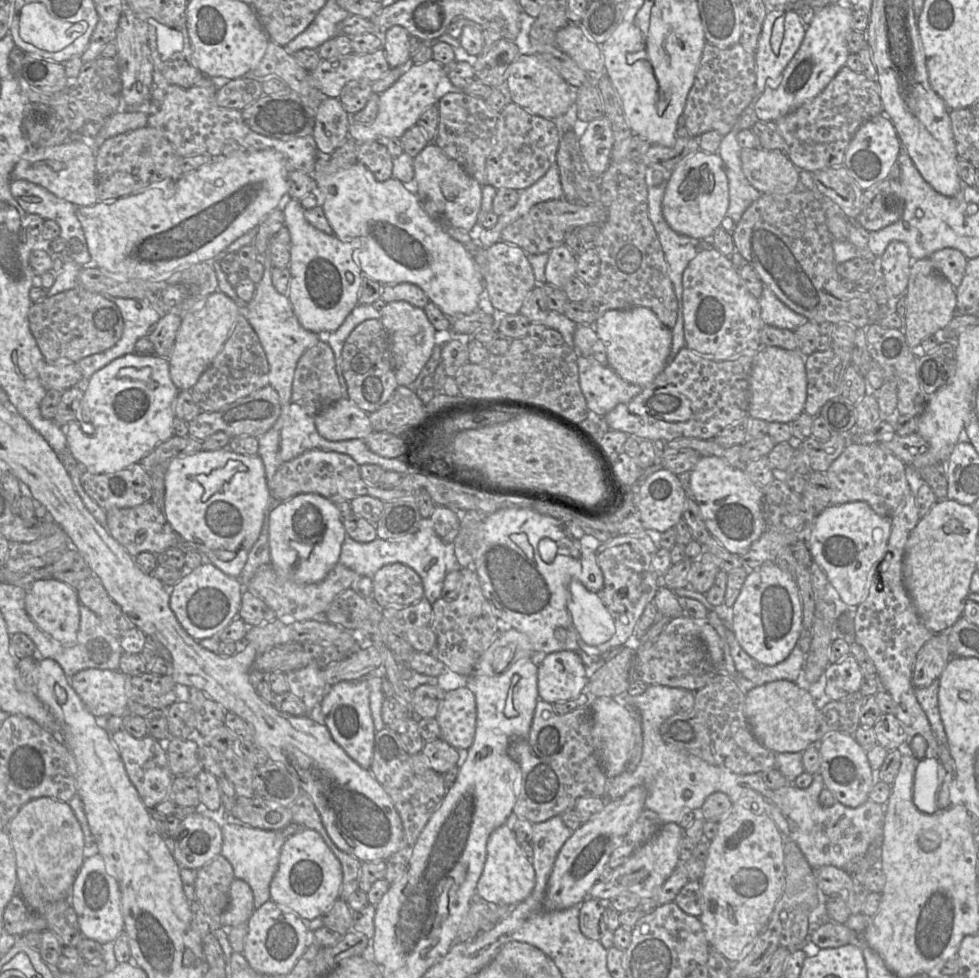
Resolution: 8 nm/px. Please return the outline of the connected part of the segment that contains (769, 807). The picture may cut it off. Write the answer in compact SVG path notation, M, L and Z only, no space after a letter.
M650 685L639 695L626 692L623 700L637 711L642 725L642 755L634 771L623 770L617 777L608 778L605 800L621 798L632 788L644 786L647 789L645 807L654 811L662 824L679 824L689 812L695 813L695 817L699 815L699 809L710 794L722 792L730 798L732 804L739 804L772 819L778 829L797 844L813 869L827 865L843 869L851 859L867 852L881 833L883 805L868 799L856 808L847 807L838 801L823 807L819 804L819 795L824 787L820 773L813 775L810 786L805 789L791 783L772 790L765 785L760 773L737 774L666 744L661 738L660 726L665 719L676 713L677 704L688 691L684 688Z

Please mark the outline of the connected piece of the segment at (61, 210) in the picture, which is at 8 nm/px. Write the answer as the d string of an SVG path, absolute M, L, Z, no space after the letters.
M12 180L10 191L26 213L54 220L60 227L60 237L65 241L66 254L79 266L89 265L91 257L74 204L25 180Z

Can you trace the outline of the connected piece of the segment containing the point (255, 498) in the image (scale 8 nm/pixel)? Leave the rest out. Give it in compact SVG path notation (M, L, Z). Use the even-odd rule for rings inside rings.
M228 447L214 451L207 451L203 449L190 456L173 458L166 464L164 514L167 521L184 542L196 549L201 554L201 556L206 556L209 562L211 562L215 567L217 567L219 570L230 577L239 579L247 561L249 551L251 550L261 533L266 511L269 508L271 512L273 506L274 504L271 504L271 493L267 485L264 465L258 455L240 455L231 451Z

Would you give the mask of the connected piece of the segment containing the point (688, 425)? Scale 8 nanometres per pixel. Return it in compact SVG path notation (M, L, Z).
M684 346L672 363L629 402L604 416L608 427L640 439L665 441L690 437L710 440L749 415L749 377L754 357L715 361Z

